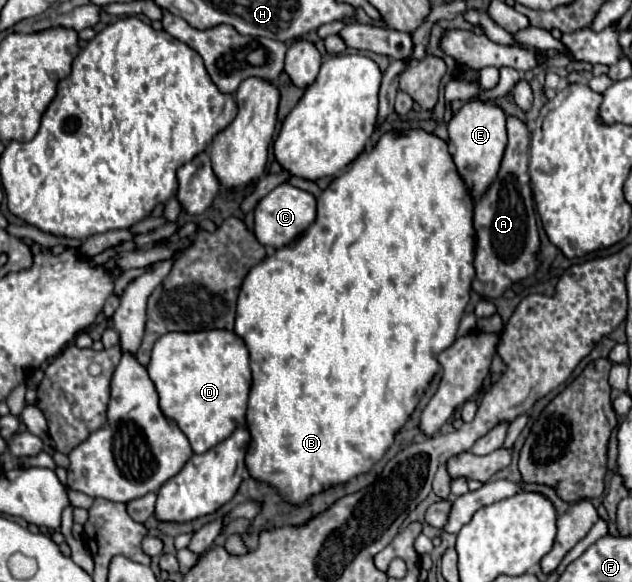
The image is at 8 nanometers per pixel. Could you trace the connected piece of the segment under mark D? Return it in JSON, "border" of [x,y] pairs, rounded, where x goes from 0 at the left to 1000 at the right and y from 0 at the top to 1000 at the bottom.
{"border":[[[267,570],[245,588],[233,639],[252,677],[252,701],[258,715],[283,732],[309,780],[340,770],[388,725],[397,632],[394,605],[372,570]]]}

